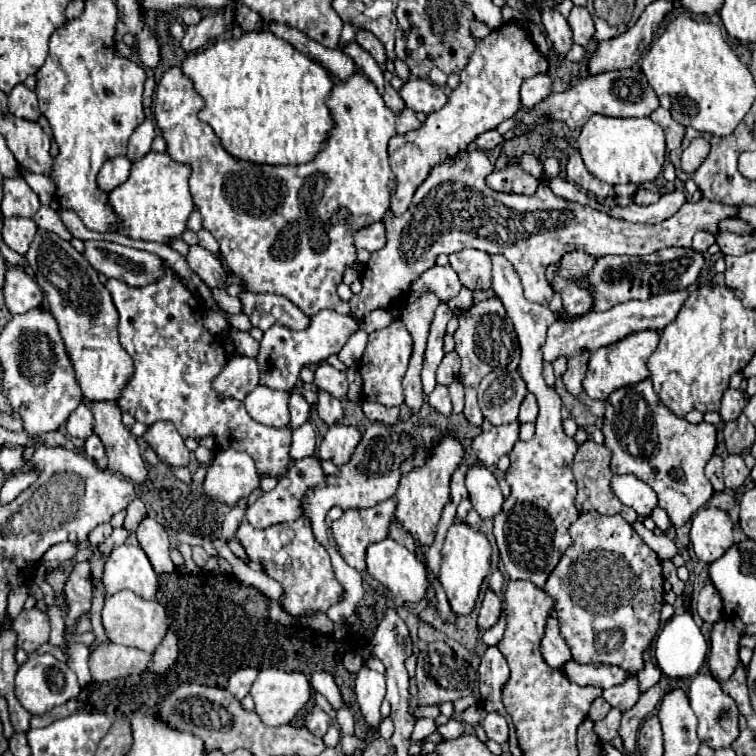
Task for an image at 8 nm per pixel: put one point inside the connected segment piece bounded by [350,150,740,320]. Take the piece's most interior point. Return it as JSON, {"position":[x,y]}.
{"position":[453,209]}

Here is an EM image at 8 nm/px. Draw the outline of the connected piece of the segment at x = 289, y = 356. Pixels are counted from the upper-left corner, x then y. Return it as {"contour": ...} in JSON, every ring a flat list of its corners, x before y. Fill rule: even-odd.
{"contour":[[322,310,316,316,312,316,312,324,306,330,292,330,292,328,284,328,284,326,275,324,264,332,256,357,259,370,262,370,260,384,266,384,278,390,290,390,298,380,300,368,316,366,324,362,328,356,338,354,356,330,358,330,358,322,352,316,344,316,332,310],[265,360,268,361,266,367]]}

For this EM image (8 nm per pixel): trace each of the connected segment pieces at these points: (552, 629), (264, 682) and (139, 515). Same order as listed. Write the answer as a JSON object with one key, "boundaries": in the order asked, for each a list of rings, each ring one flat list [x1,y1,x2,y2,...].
{"boundaries":[[[550,616,550,618,548,618,546,636,544,636,544,640,542,640,540,652,542,652,544,660,546,660,552,668,558,668,560,672,564,672,564,664,566,664,568,660,572,660,570,648,568,648,568,644,564,642,564,638,562,638,560,632,558,632,558,620,556,620,556,616]],[[260,670,250,690,256,712,266,726,288,724,310,700,310,682,302,672]],[[134,498,132,504,128,504,128,508,126,508,126,520,124,520,124,526,126,526,130,532,134,532,134,530,138,528,140,520,144,518,144,514,146,514,144,502,142,502,140,498]]]}

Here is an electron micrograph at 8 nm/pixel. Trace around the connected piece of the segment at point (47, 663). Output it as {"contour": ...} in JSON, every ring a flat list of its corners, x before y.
{"contour":[[32,654,16,672,16,698,30,714,46,714,54,706,78,698,78,694,80,684,76,680,76,674,68,668,66,662,56,660,52,654]]}

